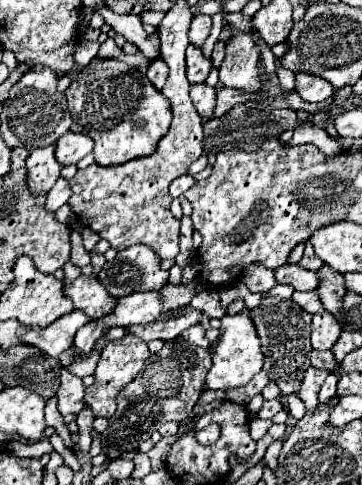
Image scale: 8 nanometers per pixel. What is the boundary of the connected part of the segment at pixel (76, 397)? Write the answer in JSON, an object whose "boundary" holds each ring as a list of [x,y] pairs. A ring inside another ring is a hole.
{"boundary":[[[61,368],[61,386],[57,392],[57,408],[63,416],[79,414],[85,406],[83,402],[85,386],[81,378],[73,378],[71,372]]]}

